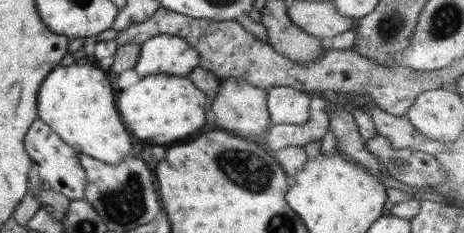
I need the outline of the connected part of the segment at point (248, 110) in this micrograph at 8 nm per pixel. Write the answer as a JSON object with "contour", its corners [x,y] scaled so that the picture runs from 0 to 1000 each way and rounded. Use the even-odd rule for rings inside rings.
{"contour":[[[524,339],[481,343],[455,455],[455,476],[463,494],[463,532],[476,558],[494,562],[496,571],[519,571],[519,579],[537,592],[565,592],[580,562],[580,545],[586,532],[575,421],[575,391],[545,373]]]}

